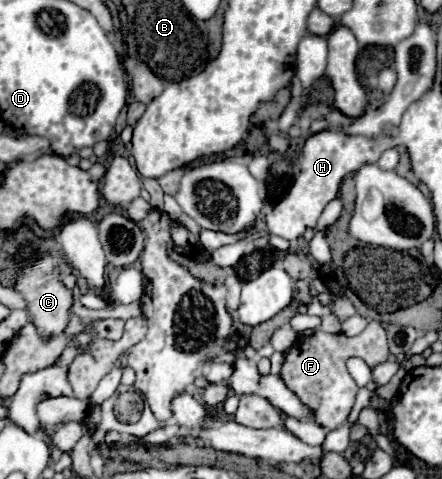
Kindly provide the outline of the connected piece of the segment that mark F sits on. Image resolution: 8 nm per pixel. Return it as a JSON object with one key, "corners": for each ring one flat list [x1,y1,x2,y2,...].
{"corners":[[370,322,366,330,354,338,344,336,344,334,328,334,328,332,316,330,312,336,298,338,296,344,288,352,284,352,280,378,302,400,302,404,310,408,312,420,322,428,336,430,338,426,342,426,354,406,356,384,346,368,346,360,352,356,362,358,370,368,376,368,378,364,390,358,386,332,380,322]]}

